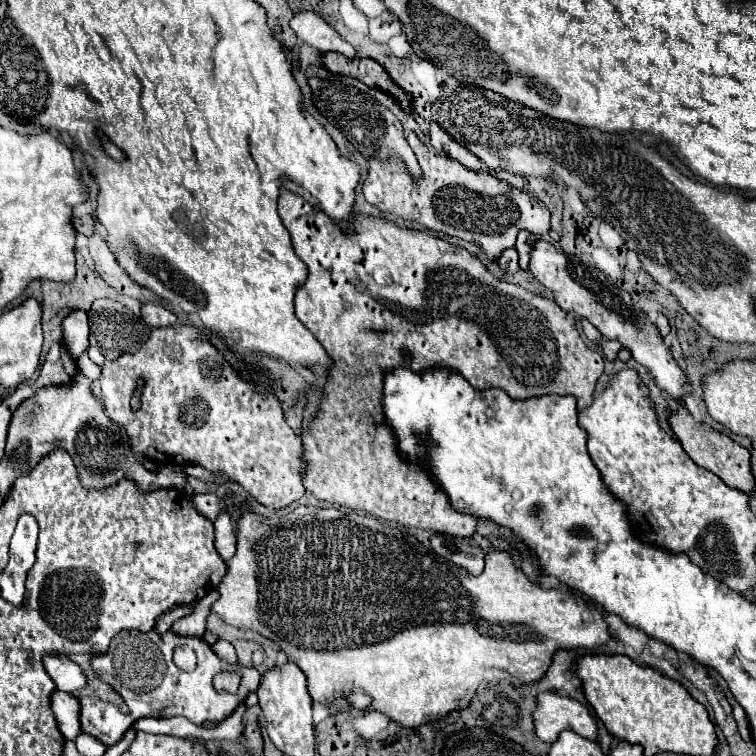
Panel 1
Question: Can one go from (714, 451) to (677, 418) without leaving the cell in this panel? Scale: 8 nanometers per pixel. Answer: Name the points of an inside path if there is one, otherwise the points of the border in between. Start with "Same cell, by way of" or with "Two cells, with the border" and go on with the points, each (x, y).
Same cell, by way of (696, 432)

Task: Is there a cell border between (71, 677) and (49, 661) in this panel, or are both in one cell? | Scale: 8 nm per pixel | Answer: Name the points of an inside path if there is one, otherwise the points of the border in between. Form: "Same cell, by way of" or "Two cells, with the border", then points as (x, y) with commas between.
Same cell, by way of (56, 673)

